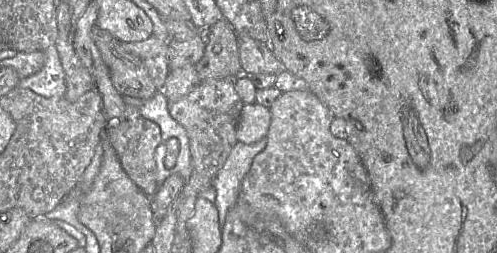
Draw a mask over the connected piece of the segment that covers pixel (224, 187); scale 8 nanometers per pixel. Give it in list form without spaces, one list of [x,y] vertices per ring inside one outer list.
[[[266,137],[253,144],[237,142],[223,167],[214,177],[212,182],[212,187],[216,192],[214,205],[218,211],[221,226],[224,225],[228,212],[237,202],[242,181],[254,157],[264,150],[266,144]]]

